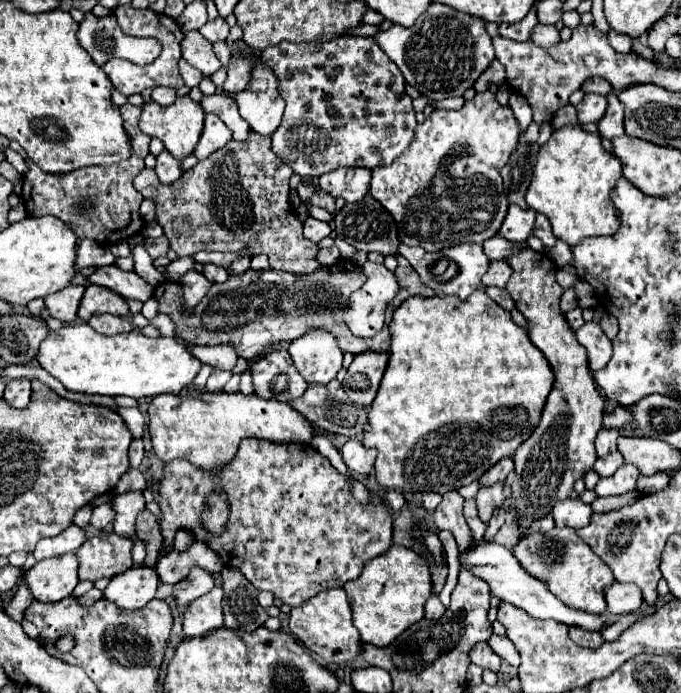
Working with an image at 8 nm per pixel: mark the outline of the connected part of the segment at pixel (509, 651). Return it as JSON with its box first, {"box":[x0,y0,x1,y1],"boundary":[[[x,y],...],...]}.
{"box":[488,633,520,667],"boundary":[[[494,633],[488,643],[490,643],[490,647],[494,647],[494,651],[496,651],[504,661],[508,661],[508,663],[514,665],[514,667],[520,665],[520,655],[518,655],[518,651],[514,649],[512,641],[510,641],[506,635],[496,635],[496,633]]]}

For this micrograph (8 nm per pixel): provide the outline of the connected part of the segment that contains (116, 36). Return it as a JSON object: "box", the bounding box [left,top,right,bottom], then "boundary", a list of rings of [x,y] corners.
{"box":[78,11,160,65],"boundary":[[[90,11],[84,13],[78,29],[78,41],[98,65],[104,65],[112,57],[146,65],[160,55],[160,45],[156,39],[134,39],[124,35],[114,15],[96,17]]]}

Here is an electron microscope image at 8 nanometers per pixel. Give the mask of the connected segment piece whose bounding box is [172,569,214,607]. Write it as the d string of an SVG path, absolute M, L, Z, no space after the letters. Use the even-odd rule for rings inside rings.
M194 569L190 573L190 577L186 577L180 583L174 585L174 593L172 595L176 597L178 605L186 607L190 601L194 601L200 595L208 593L212 587L214 587L214 577L204 569Z

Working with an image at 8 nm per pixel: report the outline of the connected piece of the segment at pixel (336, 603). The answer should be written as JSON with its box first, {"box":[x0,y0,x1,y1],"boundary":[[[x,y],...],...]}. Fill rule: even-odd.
{"box":[290,589,362,665],"boundary":[[[326,589],[314,595],[302,607],[290,611],[290,633],[304,643],[312,657],[322,665],[344,665],[358,657],[362,649],[362,639],[358,629],[352,625],[352,611],[344,589]]]}

